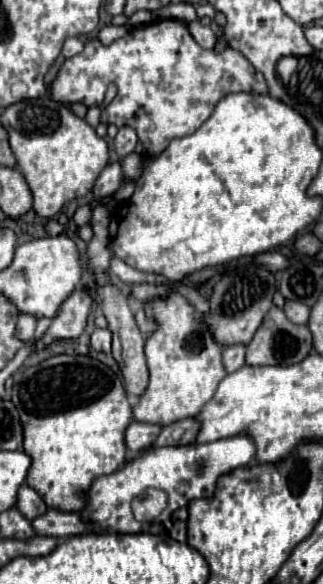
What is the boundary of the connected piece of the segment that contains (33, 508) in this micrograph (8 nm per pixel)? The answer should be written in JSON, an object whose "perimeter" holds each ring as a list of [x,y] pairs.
{"perimeter":[[[22,484],[20,490],[18,490],[18,498],[16,498],[16,510],[24,518],[34,520],[38,514],[44,514],[48,508],[46,508],[46,504],[42,502],[42,498],[38,496],[36,490],[32,490],[30,486]]]}

